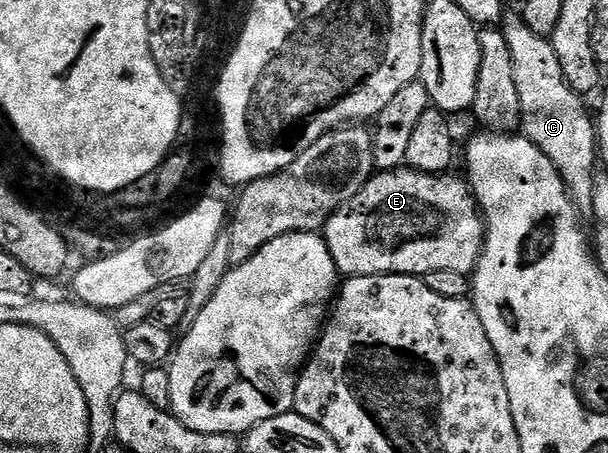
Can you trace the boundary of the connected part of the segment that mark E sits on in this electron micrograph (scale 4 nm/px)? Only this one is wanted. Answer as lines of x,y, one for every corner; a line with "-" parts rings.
407,167
377,172
354,195
352,201
324,224
322,236
336,264
337,274
369,277
375,273
408,273
425,278
436,271
454,271
471,275
476,272
480,252
484,250
484,218
467,180
453,175
419,173

